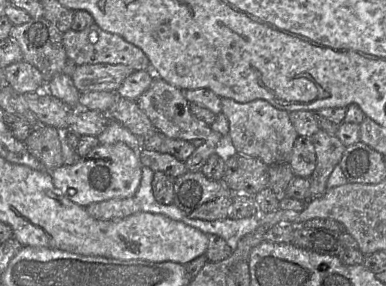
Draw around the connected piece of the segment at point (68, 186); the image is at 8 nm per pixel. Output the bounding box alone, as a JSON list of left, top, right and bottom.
[51,142,142,207]

